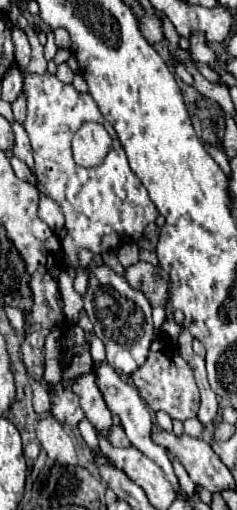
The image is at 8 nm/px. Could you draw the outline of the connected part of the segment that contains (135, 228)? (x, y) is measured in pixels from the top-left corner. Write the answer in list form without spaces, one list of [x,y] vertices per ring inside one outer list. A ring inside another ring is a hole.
[[[22,72],[22,78],[24,78],[24,94],[26,94],[26,102],[28,102],[28,116],[26,116],[24,128],[28,132],[28,138],[30,138],[30,144],[32,144],[32,152],[34,152],[34,162],[36,162],[34,176],[36,176],[36,182],[38,182],[38,190],[42,194],[54,198],[56,204],[64,212],[68,236],[62,240],[62,248],[64,248],[64,254],[68,254],[68,264],[76,266],[80,248],[86,248],[86,250],[90,250],[94,254],[100,254],[100,252],[116,250],[122,242],[138,242],[142,238],[142,230],[150,222],[154,222],[158,218],[158,210],[154,208],[152,200],[148,198],[148,192],[146,192],[144,184],[130,170],[128,160],[126,160],[126,152],[124,152],[124,148],[122,148],[122,144],[120,144],[112,124],[98,112],[98,106],[94,104],[94,98],[90,94],[76,92],[72,84],[64,84],[56,76],[50,76],[48,72],[46,74]],[[84,122],[98,122],[112,136],[110,152],[106,154],[104,162],[94,166],[94,168],[78,166],[74,162],[74,158],[72,158],[70,140],[72,140],[76,130]]]

